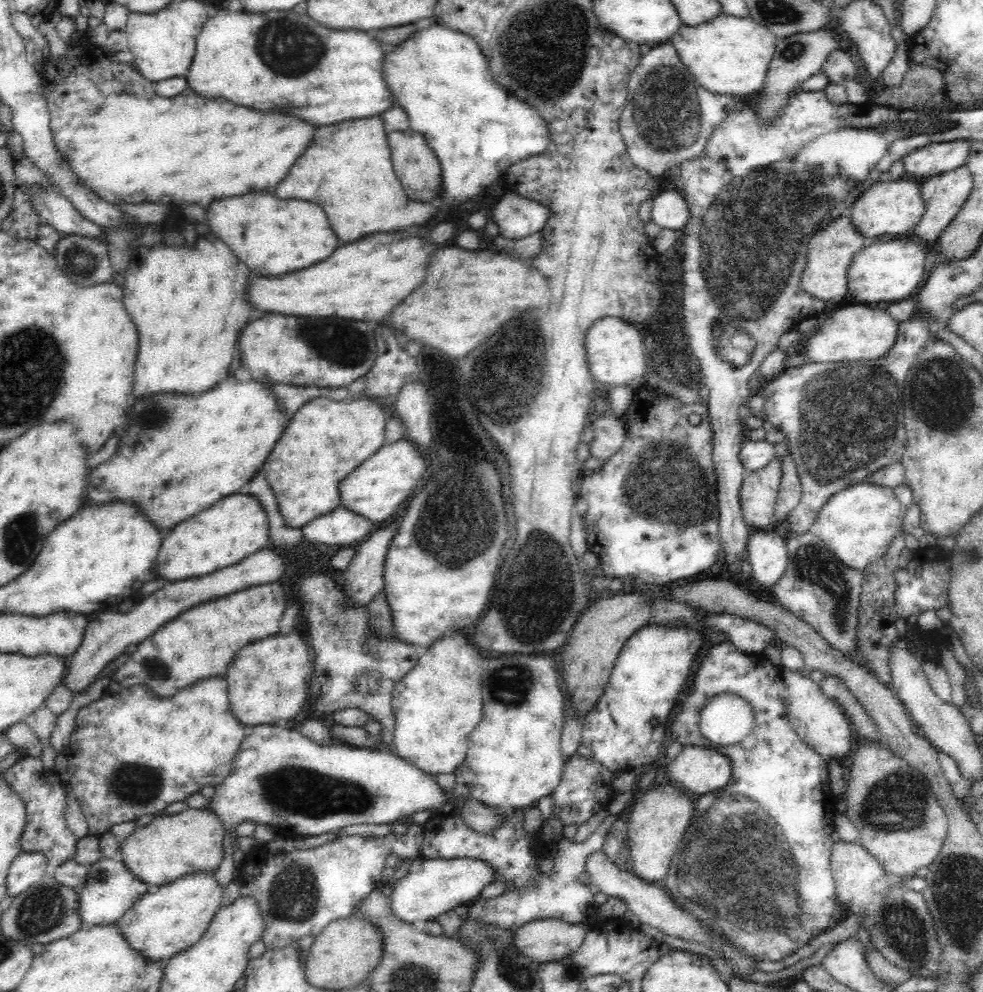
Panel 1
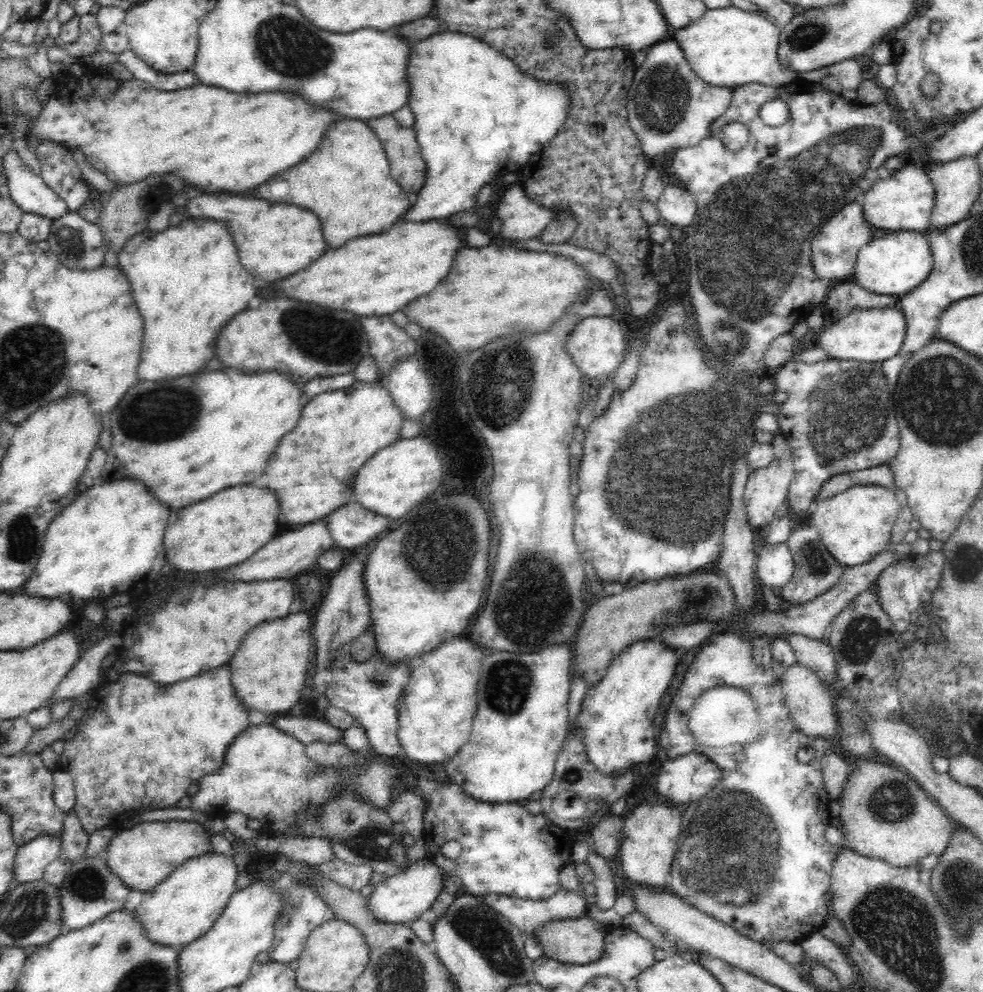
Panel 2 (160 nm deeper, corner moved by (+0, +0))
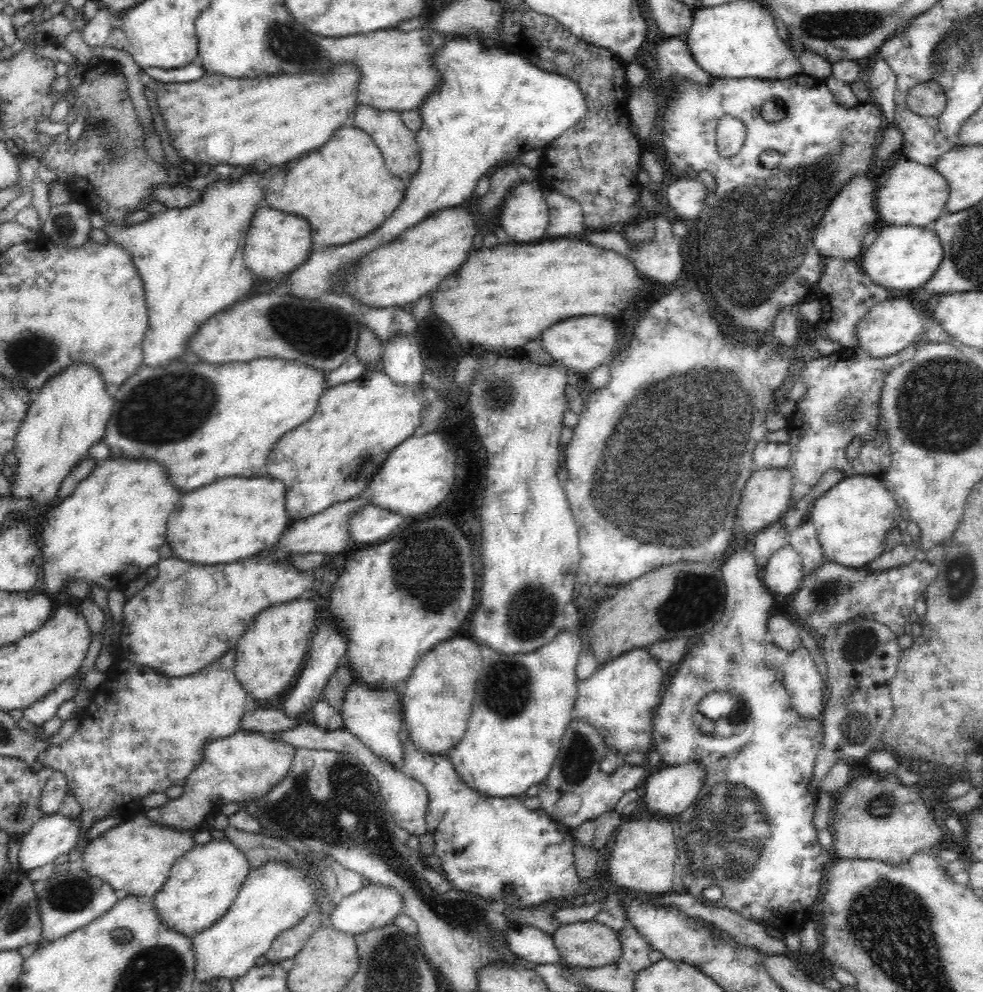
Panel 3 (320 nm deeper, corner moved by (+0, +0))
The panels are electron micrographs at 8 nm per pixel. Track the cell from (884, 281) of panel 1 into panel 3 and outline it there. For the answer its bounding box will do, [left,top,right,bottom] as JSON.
[859,223,944,290]

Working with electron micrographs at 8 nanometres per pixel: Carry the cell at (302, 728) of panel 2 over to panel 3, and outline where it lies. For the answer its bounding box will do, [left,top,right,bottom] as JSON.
[237,708,299,733]

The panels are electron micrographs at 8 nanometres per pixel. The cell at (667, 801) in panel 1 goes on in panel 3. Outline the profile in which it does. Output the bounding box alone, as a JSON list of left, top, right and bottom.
[608,818,678,895]

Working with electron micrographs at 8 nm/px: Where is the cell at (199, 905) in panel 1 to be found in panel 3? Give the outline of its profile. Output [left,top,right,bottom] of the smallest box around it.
[153,839,251,934]

